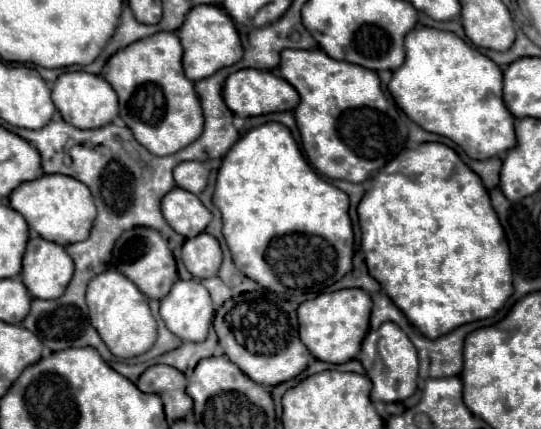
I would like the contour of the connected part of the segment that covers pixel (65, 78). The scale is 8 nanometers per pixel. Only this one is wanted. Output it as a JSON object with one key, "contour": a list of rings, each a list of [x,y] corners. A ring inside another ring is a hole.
{"contour":[[[65,72],[65,74],[61,74],[53,84],[51,98],[53,98],[55,108],[61,112],[63,120],[75,128],[81,128],[81,130],[101,128],[101,126],[109,124],[119,114],[115,90],[101,76],[87,74],[87,72]]]}

